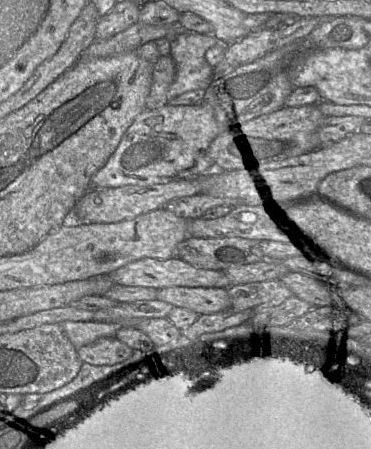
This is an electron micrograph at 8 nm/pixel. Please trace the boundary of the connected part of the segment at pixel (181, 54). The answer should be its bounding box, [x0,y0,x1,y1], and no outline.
[168,32,218,101]

